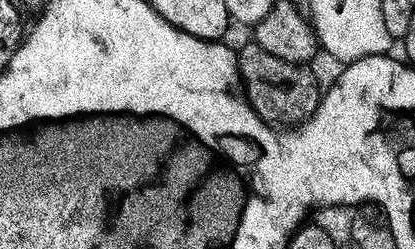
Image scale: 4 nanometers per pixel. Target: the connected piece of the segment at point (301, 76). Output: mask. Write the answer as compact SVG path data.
M255 42L237 52L237 65L241 71L241 82L249 105L261 115L262 120L277 126L297 126L312 116L321 101L323 90L317 85L315 74L305 64L283 62L263 50Z

